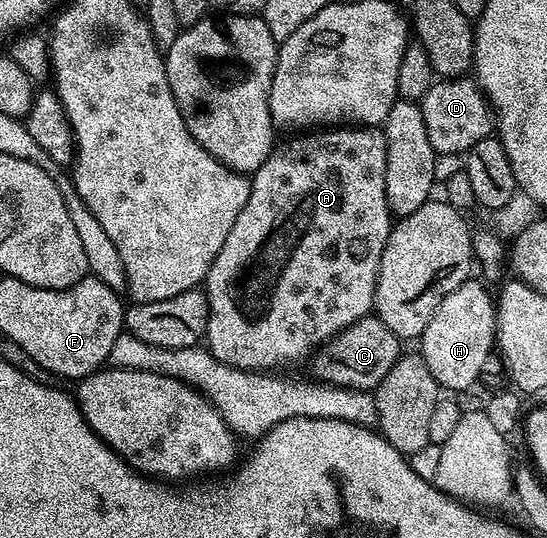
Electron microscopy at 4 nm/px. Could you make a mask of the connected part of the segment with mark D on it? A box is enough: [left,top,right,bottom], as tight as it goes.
[418,76,493,155]

